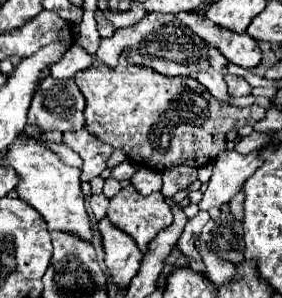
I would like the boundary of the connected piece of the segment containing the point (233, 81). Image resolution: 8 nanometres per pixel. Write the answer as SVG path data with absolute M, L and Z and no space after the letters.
M227 75L227 77L225 77L225 83L227 83L229 95L233 95L233 97L251 95L251 85L249 85L245 79L237 77L237 75Z

